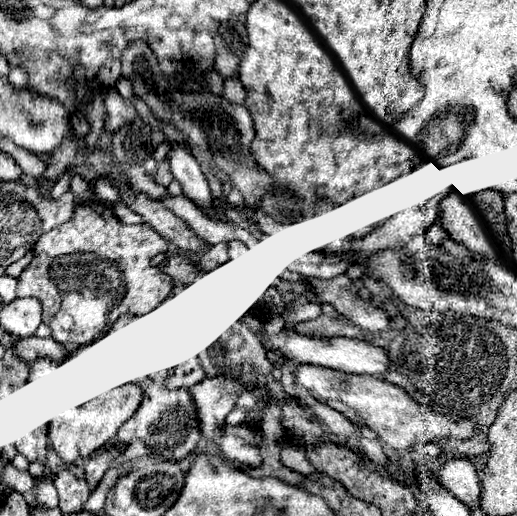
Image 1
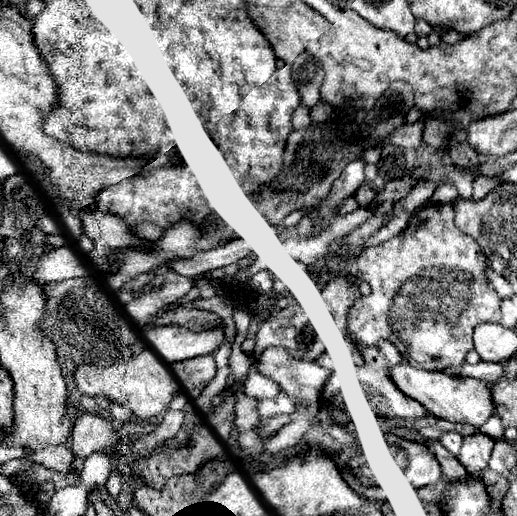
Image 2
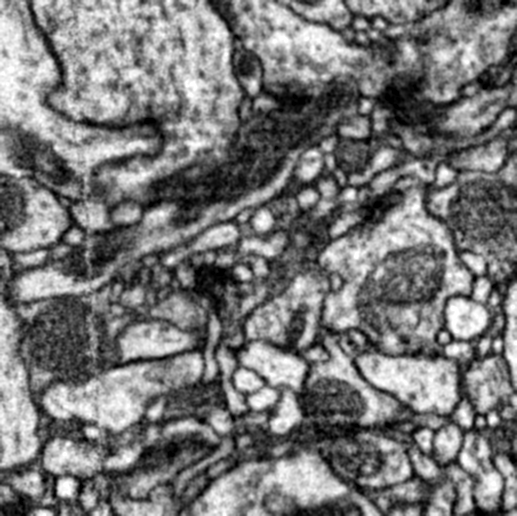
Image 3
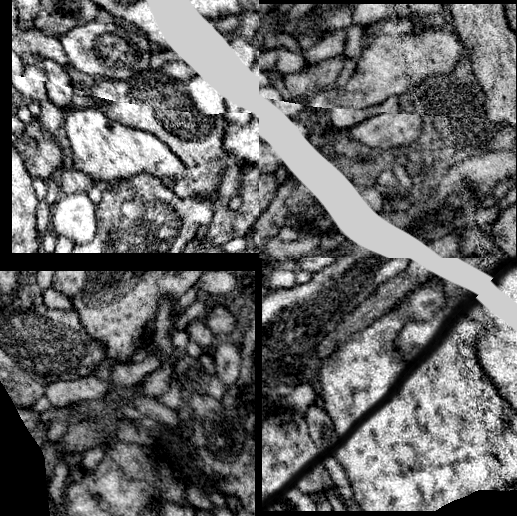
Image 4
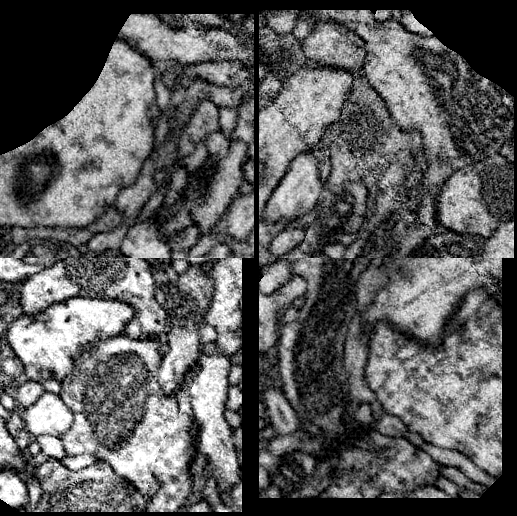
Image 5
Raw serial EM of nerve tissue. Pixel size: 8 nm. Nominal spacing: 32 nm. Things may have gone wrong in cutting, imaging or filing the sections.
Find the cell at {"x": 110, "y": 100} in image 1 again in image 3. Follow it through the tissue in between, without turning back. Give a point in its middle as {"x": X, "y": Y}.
{"x": 360, "y": 128}

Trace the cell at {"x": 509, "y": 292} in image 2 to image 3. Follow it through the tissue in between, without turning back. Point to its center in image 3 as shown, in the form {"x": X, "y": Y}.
{"x": 475, "y": 263}

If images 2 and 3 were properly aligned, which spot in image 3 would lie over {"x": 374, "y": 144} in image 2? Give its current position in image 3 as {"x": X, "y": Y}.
{"x": 325, "y": 135}

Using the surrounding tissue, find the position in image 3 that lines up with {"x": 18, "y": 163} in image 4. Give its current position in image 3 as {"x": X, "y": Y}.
{"x": 513, "y": 373}

